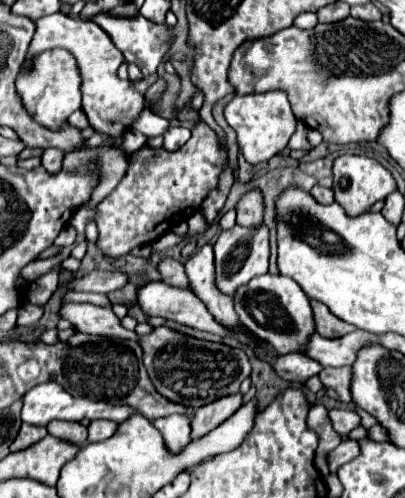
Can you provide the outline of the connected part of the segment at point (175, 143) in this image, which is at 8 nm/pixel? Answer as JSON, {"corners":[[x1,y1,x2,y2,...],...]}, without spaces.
{"corners":[[170,127,164,133,164,149,166,151,178,151,190,137,190,129,184,127]]}

